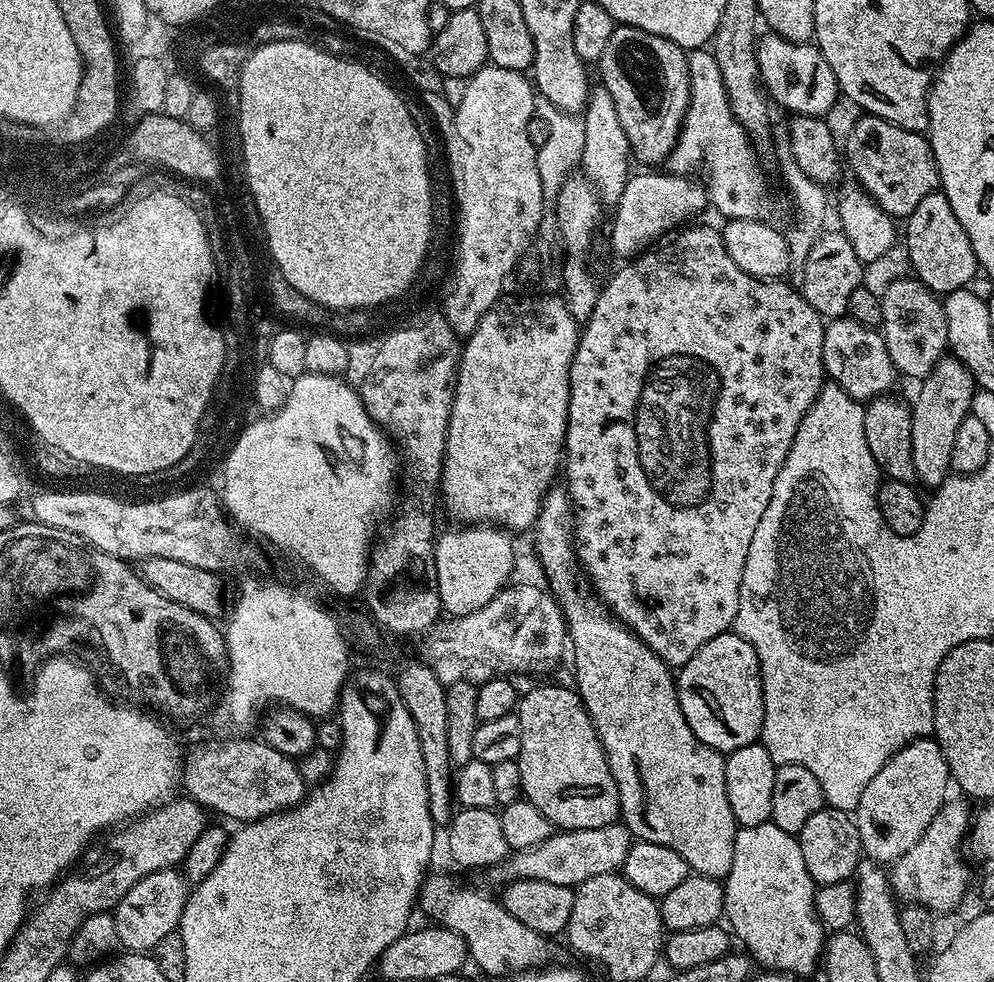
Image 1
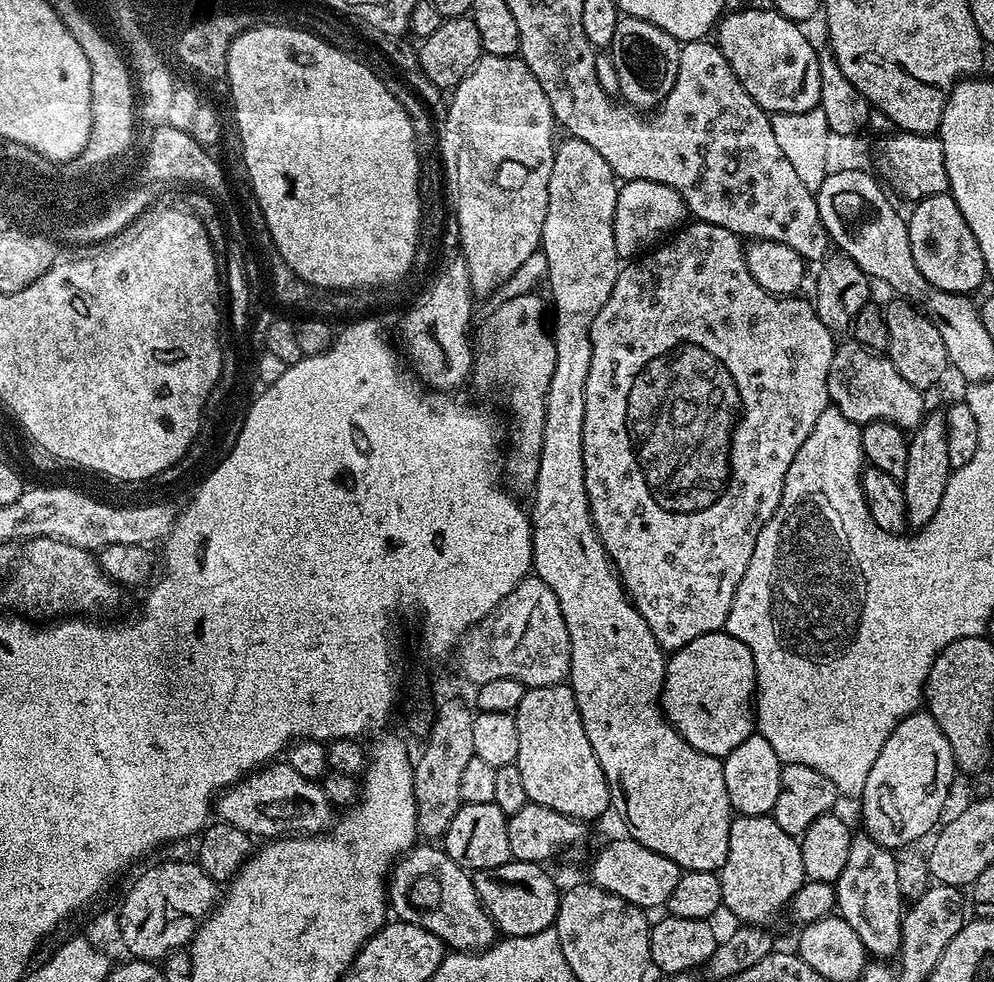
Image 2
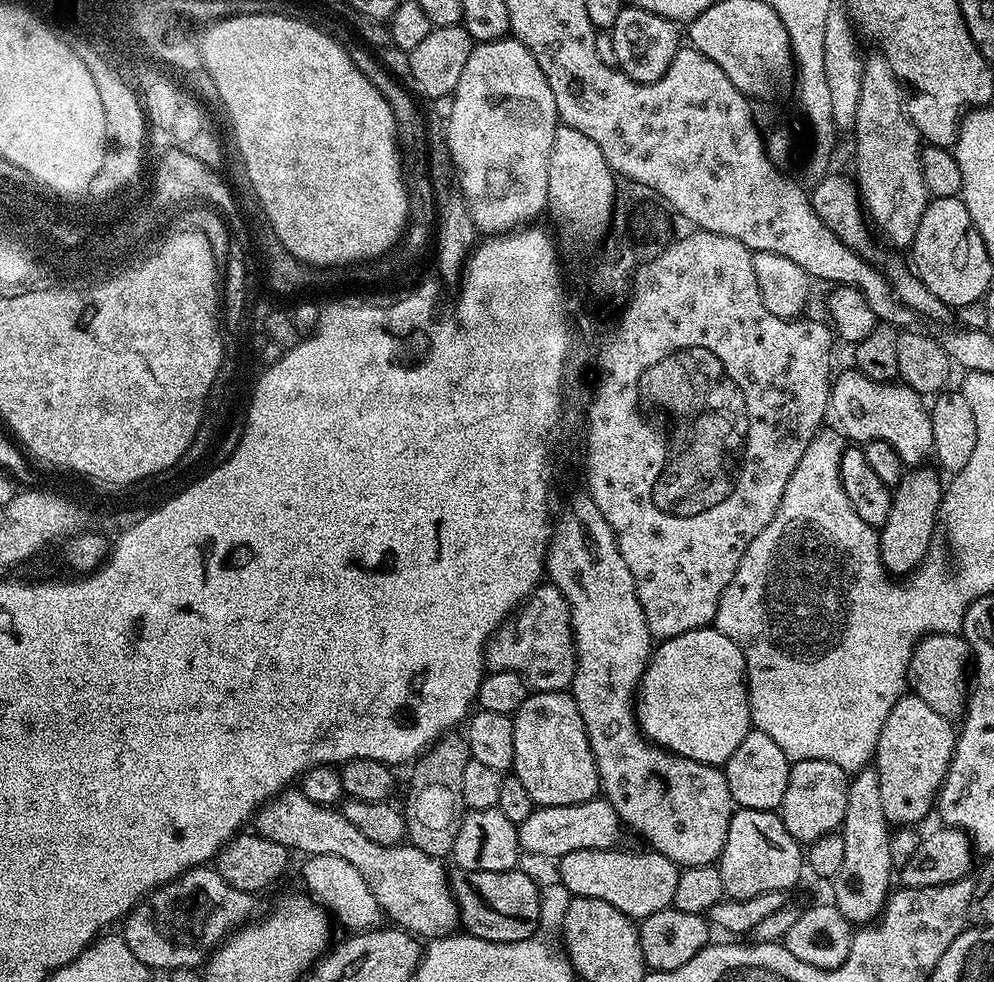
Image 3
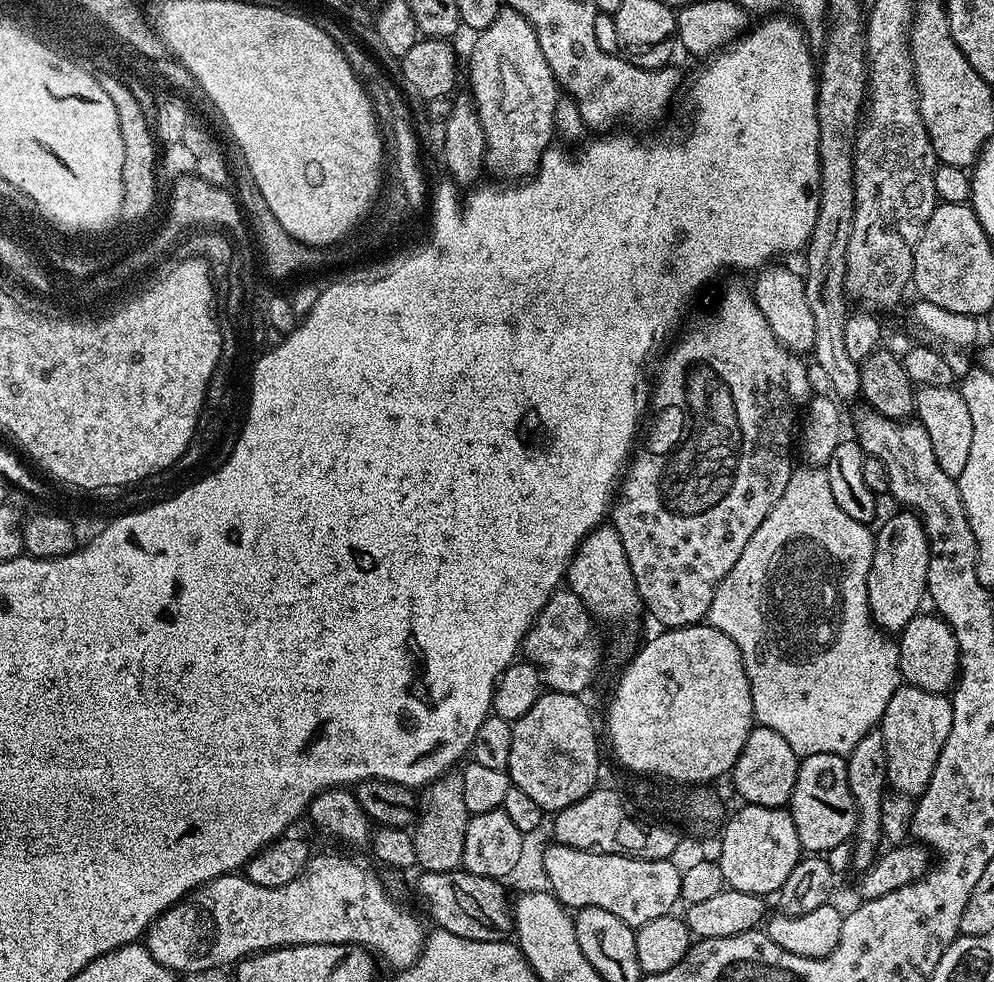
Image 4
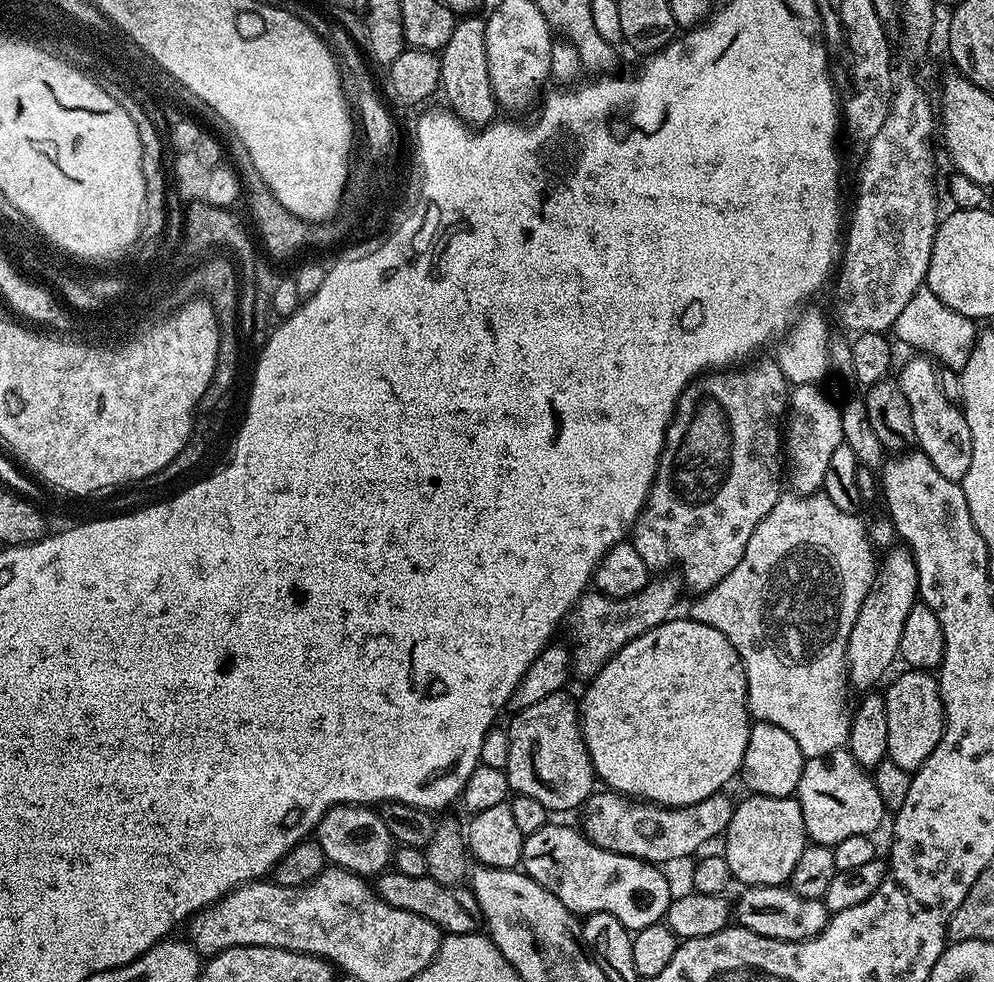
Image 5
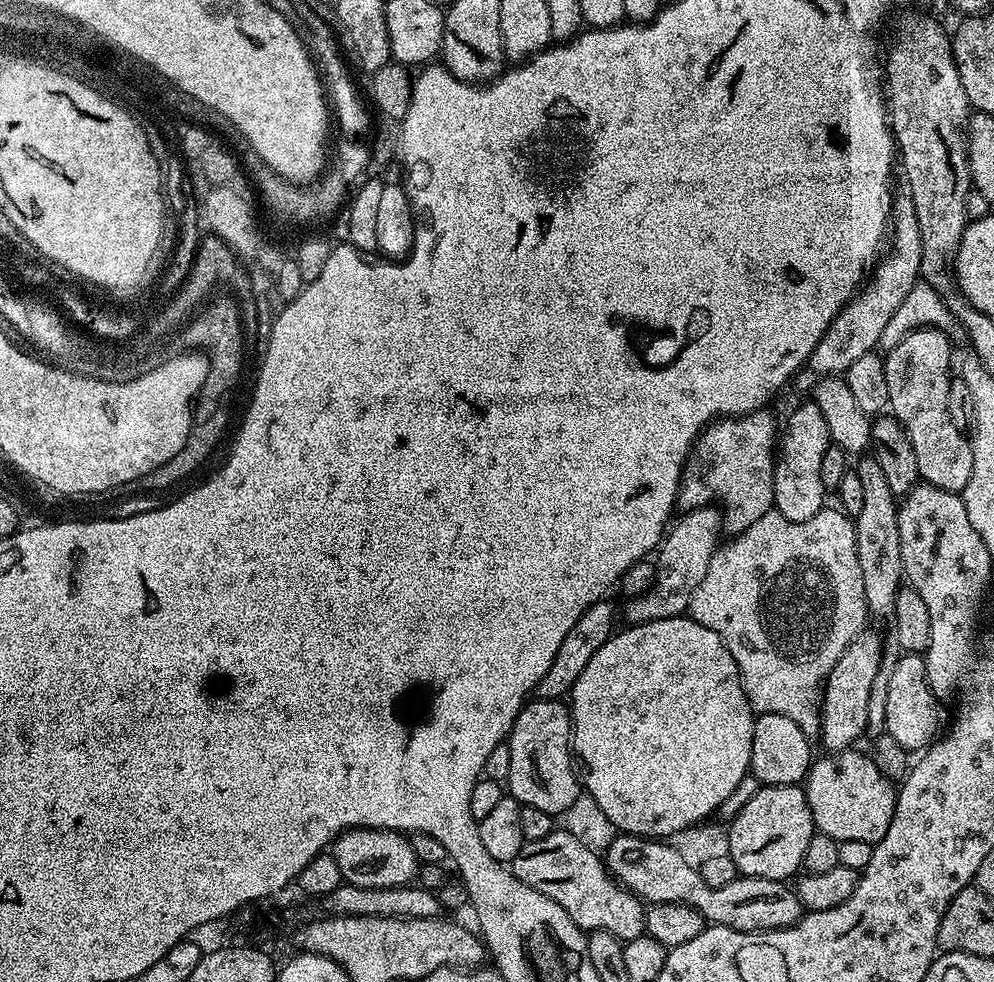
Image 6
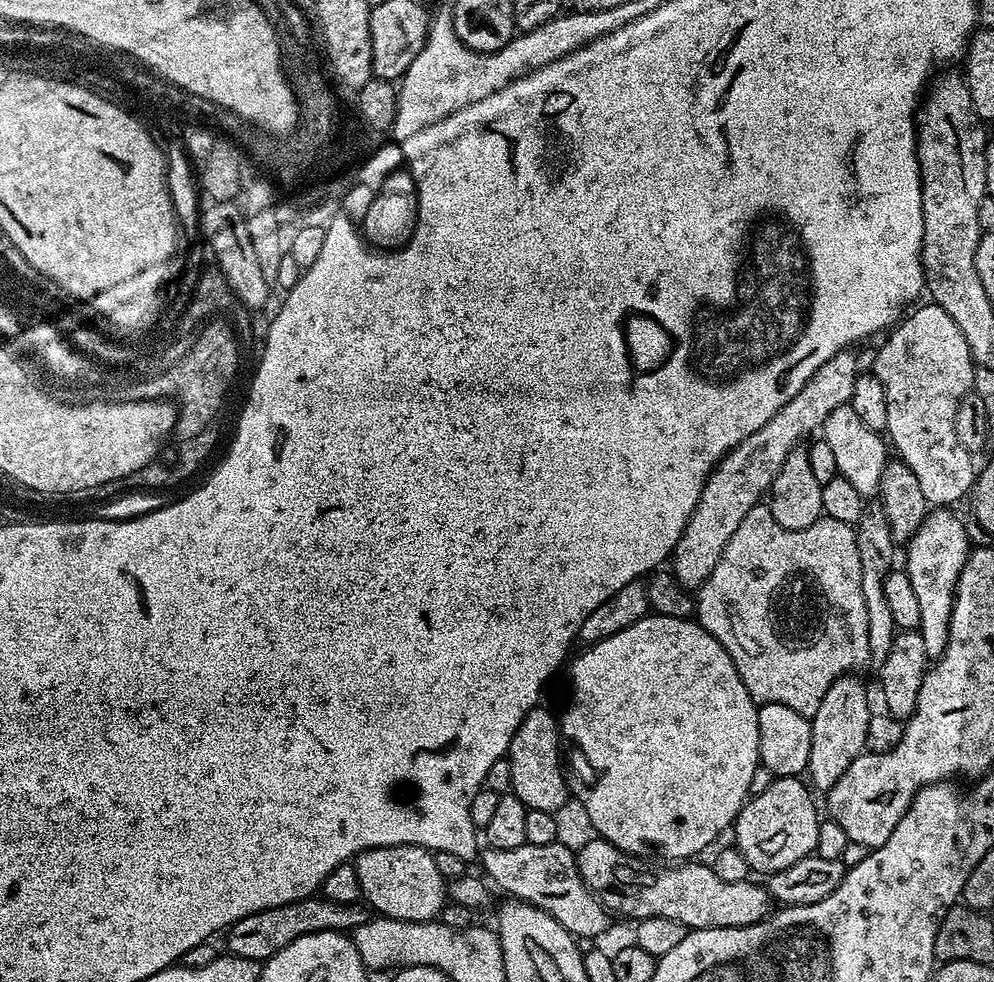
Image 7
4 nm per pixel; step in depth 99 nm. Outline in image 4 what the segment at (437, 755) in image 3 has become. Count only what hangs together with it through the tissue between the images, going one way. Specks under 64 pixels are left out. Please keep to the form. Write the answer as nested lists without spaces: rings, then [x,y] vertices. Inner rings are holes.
[[[441,778],[432,781],[419,793],[418,815],[411,833],[416,863],[426,872],[454,872],[463,865],[462,850],[466,842],[466,826],[470,814],[462,798],[459,783]]]

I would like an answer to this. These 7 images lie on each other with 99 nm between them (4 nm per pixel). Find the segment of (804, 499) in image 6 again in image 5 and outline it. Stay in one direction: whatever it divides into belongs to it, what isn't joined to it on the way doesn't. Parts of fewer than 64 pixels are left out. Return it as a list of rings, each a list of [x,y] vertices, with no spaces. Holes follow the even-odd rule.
[[[817,384],[797,385],[789,395],[784,420],[784,472],[797,495],[815,495],[821,491],[830,466],[831,455],[844,441],[842,410]]]

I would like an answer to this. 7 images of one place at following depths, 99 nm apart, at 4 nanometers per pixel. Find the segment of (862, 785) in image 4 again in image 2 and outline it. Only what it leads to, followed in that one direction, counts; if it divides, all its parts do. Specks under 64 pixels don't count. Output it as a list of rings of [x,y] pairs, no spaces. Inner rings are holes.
[[[867,834],[853,835],[850,842],[850,855],[846,858],[846,867],[842,869],[842,874],[838,874],[835,882],[836,890],[836,912],[846,922],[850,922],[854,934],[862,938],[862,946],[867,950],[872,958],[892,958],[899,953],[902,942],[902,922],[906,911],[906,901],[902,894],[898,892],[896,857],[893,849],[884,848]]]

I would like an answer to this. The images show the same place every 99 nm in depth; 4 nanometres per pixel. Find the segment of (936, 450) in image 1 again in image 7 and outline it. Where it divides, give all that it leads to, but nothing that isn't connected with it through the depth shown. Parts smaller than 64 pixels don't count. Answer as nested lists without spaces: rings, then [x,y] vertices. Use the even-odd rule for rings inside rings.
[[[856,674],[838,677],[830,690],[822,694],[818,702],[818,714],[810,717],[812,737],[810,762],[806,773],[811,787],[817,793],[827,793],[834,786],[834,782],[838,782],[838,778],[846,772],[850,762],[863,754],[866,748],[866,730],[873,713],[872,708],[868,709],[868,692]]]

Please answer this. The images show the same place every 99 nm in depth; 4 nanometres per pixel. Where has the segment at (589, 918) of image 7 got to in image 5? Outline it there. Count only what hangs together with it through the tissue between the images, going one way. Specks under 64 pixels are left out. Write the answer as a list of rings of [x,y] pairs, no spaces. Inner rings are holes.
[[[550,822],[542,826],[542,830],[524,838],[522,858],[520,859],[522,871],[527,876],[534,878],[538,886],[550,890],[566,910],[570,910],[577,917],[592,916],[596,912],[614,914],[622,926],[635,934],[651,924],[659,924],[668,915],[668,908],[672,905],[674,891],[668,885],[668,880],[663,876],[661,869],[655,864],[647,864],[645,860],[637,857],[623,856],[622,853],[608,852],[600,849],[594,842],[588,840],[579,827],[571,828],[568,824]]]

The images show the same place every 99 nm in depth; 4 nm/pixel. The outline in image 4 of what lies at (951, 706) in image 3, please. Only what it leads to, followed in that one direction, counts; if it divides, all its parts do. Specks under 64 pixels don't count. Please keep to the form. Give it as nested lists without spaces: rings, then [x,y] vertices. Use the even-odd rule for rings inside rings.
[[[918,614],[898,633],[898,672],[905,685],[927,692],[947,693],[960,671],[960,651],[952,628],[939,615]]]

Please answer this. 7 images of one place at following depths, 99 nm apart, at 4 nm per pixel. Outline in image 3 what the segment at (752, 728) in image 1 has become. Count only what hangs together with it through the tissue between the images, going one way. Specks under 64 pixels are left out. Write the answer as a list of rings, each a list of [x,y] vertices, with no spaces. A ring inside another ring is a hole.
[[[714,626],[695,628],[657,643],[648,658],[648,669],[644,671],[636,693],[636,723],[651,743],[671,752],[673,756],[685,756],[703,764],[727,764],[730,754],[738,750],[742,738],[746,738],[752,728],[744,655],[739,646]]]

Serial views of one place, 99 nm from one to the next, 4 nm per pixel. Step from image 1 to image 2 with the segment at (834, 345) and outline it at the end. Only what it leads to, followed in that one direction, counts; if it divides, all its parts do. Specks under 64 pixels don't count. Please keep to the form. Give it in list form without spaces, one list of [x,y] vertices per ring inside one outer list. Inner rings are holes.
[[[855,342],[837,343],[836,353],[830,362],[828,399],[850,422],[858,425],[885,420],[905,430],[915,430],[926,415],[925,393],[910,386],[887,355],[872,352]]]

